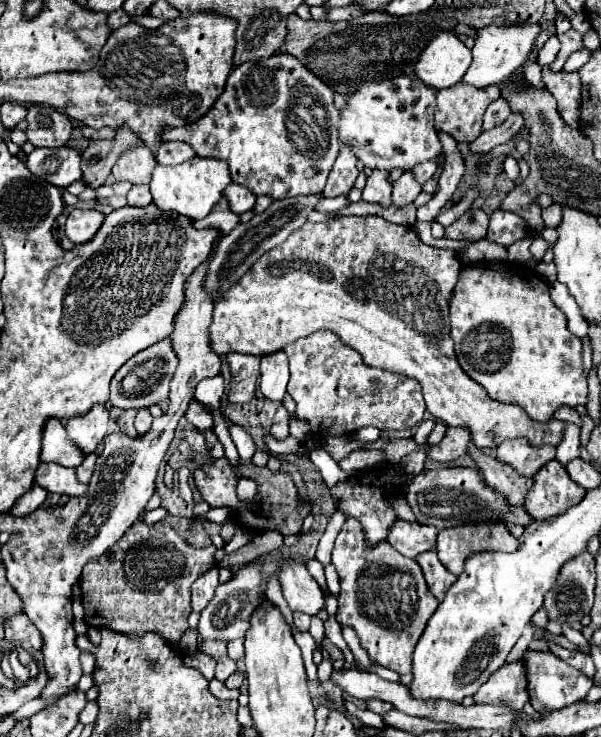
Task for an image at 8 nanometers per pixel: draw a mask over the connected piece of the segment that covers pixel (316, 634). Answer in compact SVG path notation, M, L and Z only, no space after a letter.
M313 616L311 619L309 633L318 643L321 643L325 638L324 622L317 616Z

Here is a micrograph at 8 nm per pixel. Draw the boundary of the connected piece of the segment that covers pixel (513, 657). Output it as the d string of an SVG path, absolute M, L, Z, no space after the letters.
M531 622L531 624L527 624L527 628L525 628L521 640L513 646L511 654L507 656L507 662L509 662L509 664L511 664L511 662L517 662L519 658L523 658L523 654L529 650L529 644L531 644L531 640L533 640L533 632L535 632L535 624Z

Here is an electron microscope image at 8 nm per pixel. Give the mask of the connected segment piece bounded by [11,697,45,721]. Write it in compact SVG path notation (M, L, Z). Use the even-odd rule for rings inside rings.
M41 697L34 698L29 702L26 702L19 710L16 711L16 714L11 714L17 718L17 720L21 721L25 718L30 718L32 715L40 711L45 707L45 701Z

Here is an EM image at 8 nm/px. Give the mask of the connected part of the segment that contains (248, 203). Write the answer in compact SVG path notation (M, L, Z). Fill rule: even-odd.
M229 184L227 190L225 190L225 198L229 200L229 208L235 214L249 212L255 206L253 192L249 188L245 188L245 186L239 186L239 184Z

